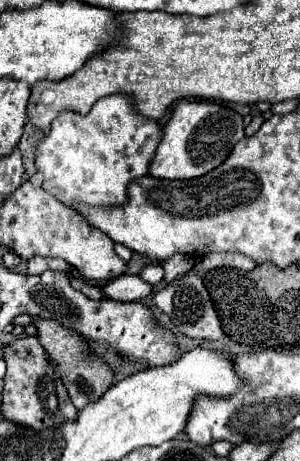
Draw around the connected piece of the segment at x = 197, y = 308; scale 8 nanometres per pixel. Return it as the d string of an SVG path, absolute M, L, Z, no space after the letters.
M195 270L187 272L185 276L179 276L177 280L173 280L171 284L167 284L161 292L155 294L155 304L157 308L161 308L171 322L175 324L175 328L189 336L189 338L197 338L197 340L219 340L223 336L217 312L209 300L209 294L199 278L199 274Z

